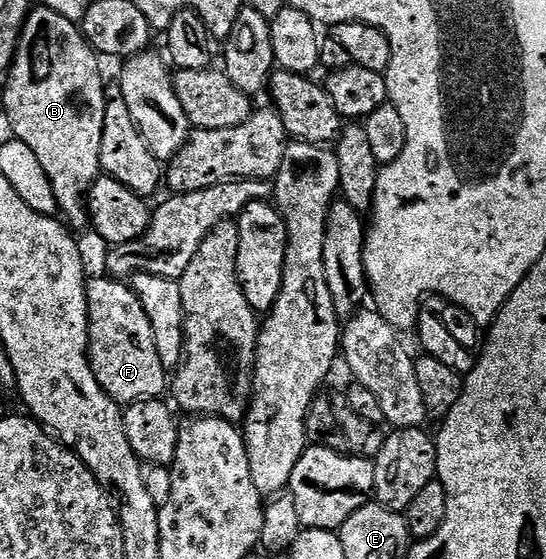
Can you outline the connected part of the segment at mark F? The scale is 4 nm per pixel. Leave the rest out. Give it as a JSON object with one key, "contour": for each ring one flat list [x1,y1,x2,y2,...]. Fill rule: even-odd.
{"contour":[[92,277,87,284,93,376,97,376,97,384,101,384,114,402,130,404,147,398,162,399,169,390,169,372,161,364,157,340,153,340,153,324,149,324,149,316,145,316,141,300,126,281,102,277]]}

